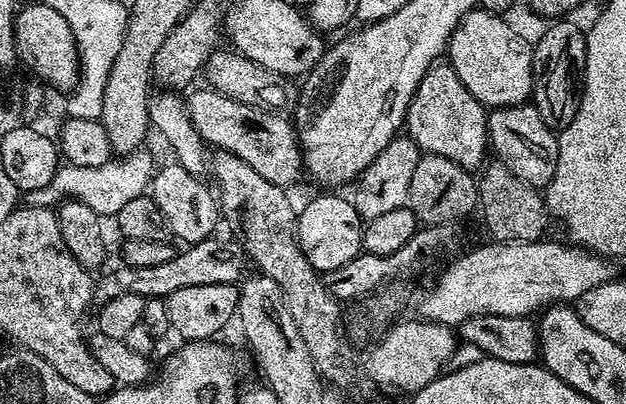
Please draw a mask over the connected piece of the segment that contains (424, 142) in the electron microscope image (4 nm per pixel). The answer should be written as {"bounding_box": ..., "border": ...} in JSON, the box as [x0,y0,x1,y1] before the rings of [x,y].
{"bounding_box":[406,61,490,169],"border":[[[444,61],[437,62],[422,77],[408,105],[406,134],[416,142],[421,152],[441,155],[469,169],[479,168],[485,162],[484,151],[486,155],[490,147],[488,142],[488,117],[484,104],[478,102],[472,96],[470,89],[466,89],[466,85],[462,85],[462,81],[458,81],[458,73],[454,73],[452,66]]]}

